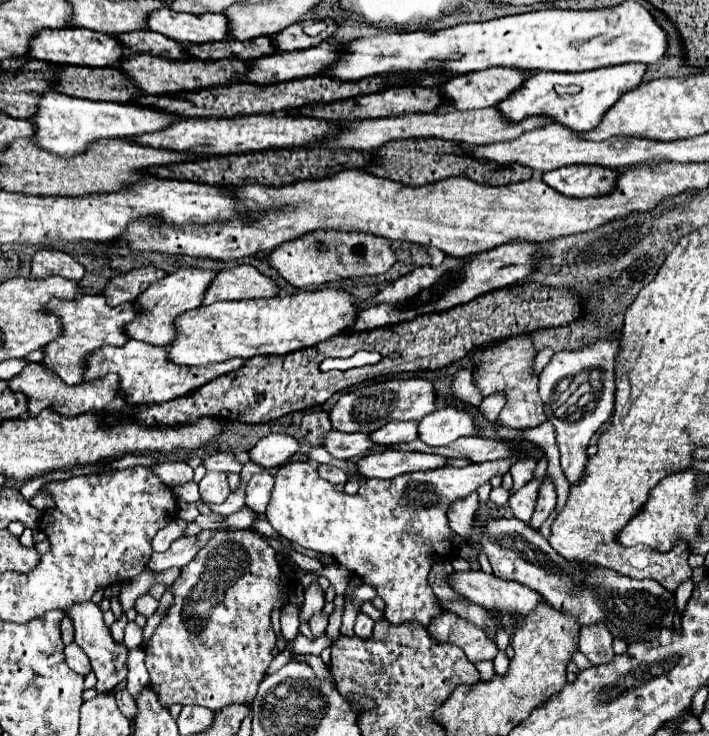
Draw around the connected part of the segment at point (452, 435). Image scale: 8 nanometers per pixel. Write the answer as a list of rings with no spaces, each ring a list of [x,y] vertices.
[[[441,405],[419,421],[419,439],[431,447],[449,445],[455,439],[475,435],[477,431],[477,423],[463,405]]]

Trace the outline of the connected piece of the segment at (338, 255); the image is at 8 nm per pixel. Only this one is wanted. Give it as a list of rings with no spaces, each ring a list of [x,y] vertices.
[[[315,231],[295,241],[279,245],[269,255],[269,263],[275,269],[279,269],[281,277],[287,279],[291,285],[305,289],[305,287],[319,287],[325,283],[341,281],[347,277],[385,273],[395,263],[395,257],[389,249],[389,241],[377,235],[343,233],[343,231]]]

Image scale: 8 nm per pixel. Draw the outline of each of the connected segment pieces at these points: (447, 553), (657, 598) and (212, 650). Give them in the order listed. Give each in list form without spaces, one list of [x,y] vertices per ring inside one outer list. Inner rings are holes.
[[[503,459],[503,461],[473,463],[463,469],[443,467],[443,469],[431,469],[431,471],[417,471],[417,473],[399,475],[389,481],[369,479],[369,481],[363,481],[363,487],[359,489],[359,493],[347,495],[347,493],[335,491],[329,481],[323,481],[323,477],[317,475],[315,465],[307,461],[285,463],[279,467],[275,475],[275,487],[273,487],[271,503],[267,505],[265,517],[273,525],[273,529],[281,533],[281,537],[287,537],[291,543],[297,543],[305,549],[331,555],[335,563],[339,563],[353,575],[361,577],[365,583],[373,585],[377,595],[385,601],[383,613],[389,623],[401,625],[405,621],[419,621],[421,625],[427,627],[433,621],[433,617],[443,613],[439,599],[433,595],[431,585],[427,583],[427,575],[433,563],[441,559],[453,559],[457,553],[455,541],[451,541],[455,533],[449,527],[449,519],[447,519],[449,507],[455,501],[461,501],[473,491],[477,491],[493,475],[509,473],[511,465],[513,461]]]
[[[519,519],[487,521],[483,525],[481,545],[493,565],[493,575],[535,589],[555,609],[575,617],[581,625],[603,623],[615,639],[623,639],[629,645],[651,641],[659,637],[661,629],[673,629],[675,593],[663,589],[653,579],[631,579],[601,565],[587,567],[587,563],[567,561],[539,531]]]
[[[219,531],[219,533],[215,533],[211,537],[211,541],[207,543],[207,547],[203,547],[185,567],[181,567],[179,579],[171,585],[173,603],[167,609],[167,613],[163,615],[159,627],[155,629],[155,633],[153,633],[151,641],[149,641],[149,647],[145,649],[145,653],[147,653],[145,665],[147,665],[147,671],[151,675],[151,689],[155,689],[157,697],[159,697],[159,703],[163,707],[169,707],[173,703],[201,705],[201,707],[209,707],[211,711],[219,711],[225,705],[233,705],[233,703],[251,703],[255,693],[257,693],[259,683],[265,677],[265,671],[267,671],[269,663],[273,661],[273,653],[271,651],[275,649],[275,643],[277,643],[277,637],[275,637],[273,625],[271,625],[271,611],[273,609],[281,609],[289,601],[291,589],[293,589],[293,577],[281,567],[281,563],[277,561],[277,551],[269,545],[265,535],[261,535],[257,531]]]

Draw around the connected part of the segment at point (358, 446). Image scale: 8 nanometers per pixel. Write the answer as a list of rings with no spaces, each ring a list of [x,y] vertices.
[[[331,431],[325,439],[325,449],[335,457],[335,459],[351,459],[351,457],[361,457],[365,455],[375,443],[371,441],[369,433],[341,433],[341,431]]]

